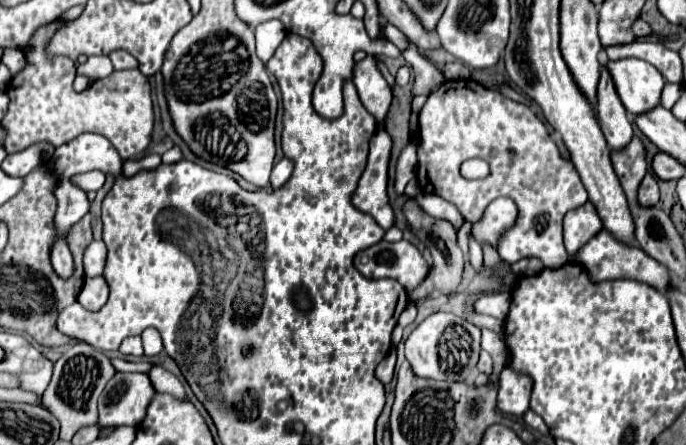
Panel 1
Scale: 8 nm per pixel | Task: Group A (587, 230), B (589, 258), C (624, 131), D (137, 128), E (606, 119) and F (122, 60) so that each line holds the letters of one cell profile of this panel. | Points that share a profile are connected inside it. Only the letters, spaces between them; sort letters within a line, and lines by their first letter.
A
B
C E
D
F

